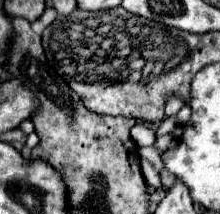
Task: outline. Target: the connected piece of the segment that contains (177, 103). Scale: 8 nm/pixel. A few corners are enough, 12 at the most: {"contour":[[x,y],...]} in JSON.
{"contour":[[165,98],[165,114],[175,116],[183,108],[183,98]]}

